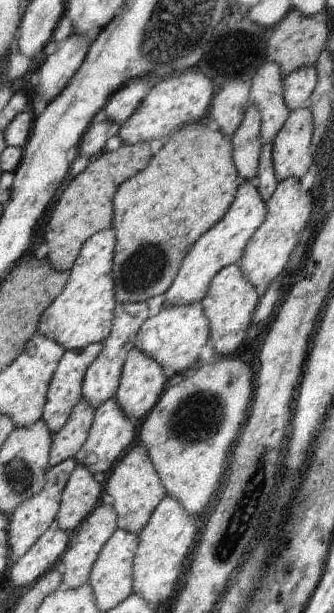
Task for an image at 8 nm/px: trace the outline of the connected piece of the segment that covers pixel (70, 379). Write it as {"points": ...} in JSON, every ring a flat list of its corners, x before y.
{"points":[[104,342,65,352,54,373,42,419,55,435,65,427,84,395,84,377,89,366,104,351]]}

